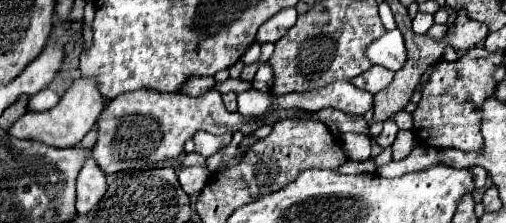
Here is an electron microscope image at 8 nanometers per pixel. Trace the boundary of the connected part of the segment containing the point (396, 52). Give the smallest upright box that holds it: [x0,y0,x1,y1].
[365,28,407,70]

